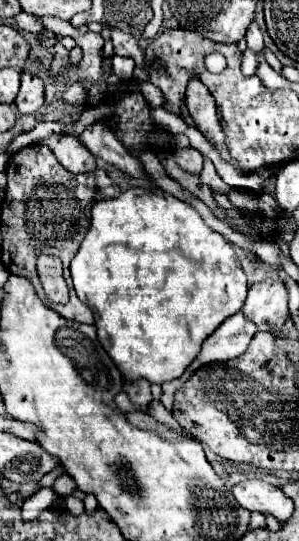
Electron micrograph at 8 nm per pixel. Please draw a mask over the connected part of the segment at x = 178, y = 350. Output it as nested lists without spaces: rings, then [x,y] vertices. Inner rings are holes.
[[[131,188],[127,192],[123,192],[119,198],[96,201],[93,204],[93,208],[91,208],[91,226],[89,226],[89,230],[87,230],[81,246],[79,246],[77,256],[71,262],[70,273],[71,278],[73,278],[73,284],[75,284],[77,296],[95,314],[95,326],[97,326],[97,336],[99,336],[101,346],[115,360],[115,364],[119,366],[119,370],[123,372],[123,376],[129,382],[135,382],[139,378],[145,378],[151,384],[163,384],[163,382],[169,382],[169,380],[179,378],[187,370],[187,366],[195,360],[195,356],[199,354],[201,344],[205,342],[205,338],[211,336],[219,328],[219,324],[223,320],[227,320],[229,316],[233,316],[235,312],[241,310],[241,306],[245,302],[245,296],[247,296],[247,290],[249,290],[247,276],[245,276],[245,272],[241,268],[241,262],[239,262],[239,258],[235,254],[233,244],[229,244],[219,232],[211,230],[201,220],[201,216],[197,214],[197,210],[191,208],[187,202],[177,200],[175,196],[171,196],[171,194],[158,189],[141,190],[141,196],[139,196],[139,194],[135,194],[135,188]]]

